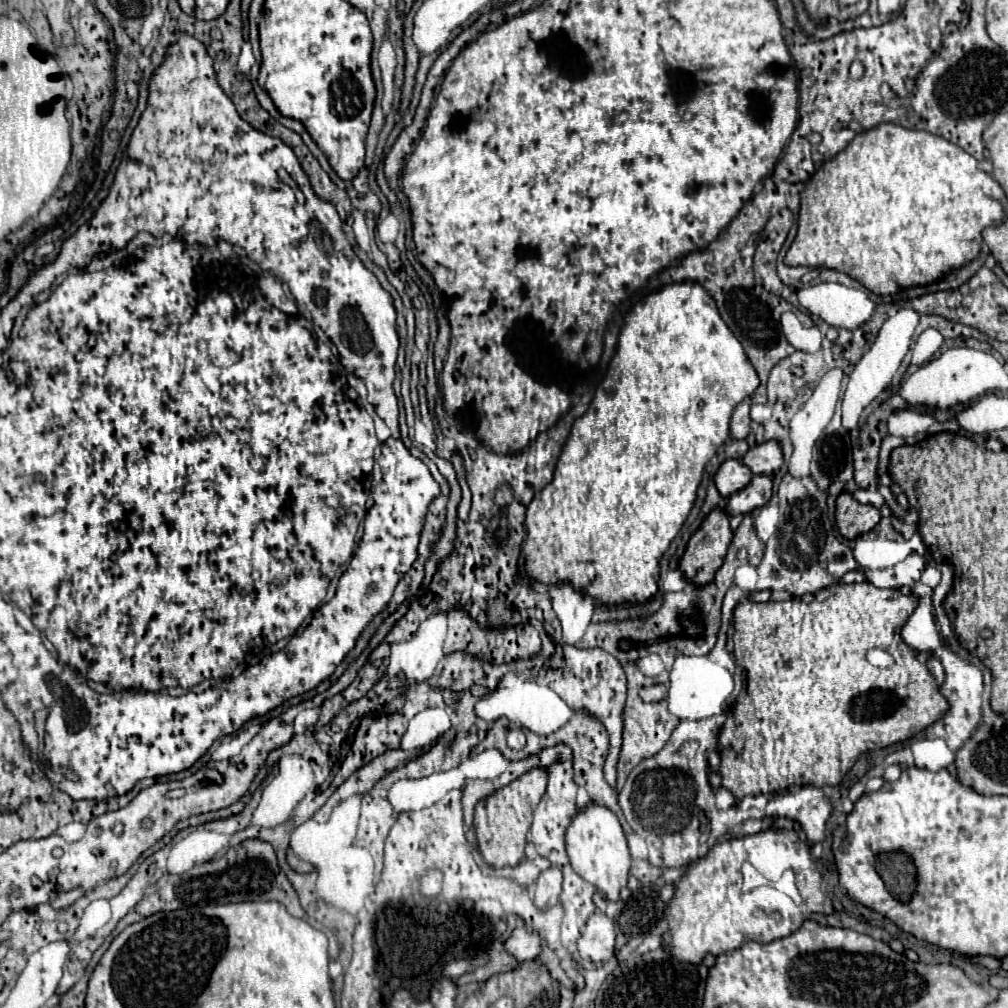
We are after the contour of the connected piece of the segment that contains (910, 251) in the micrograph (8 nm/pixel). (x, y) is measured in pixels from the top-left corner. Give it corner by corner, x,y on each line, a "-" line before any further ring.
882,123
858,133
848,149
826,161
800,193
798,235
784,263
844,271
876,295
934,283
950,269
970,263
980,253
982,229
1006,217
1004,191
976,165
978,161
962,147
928,131

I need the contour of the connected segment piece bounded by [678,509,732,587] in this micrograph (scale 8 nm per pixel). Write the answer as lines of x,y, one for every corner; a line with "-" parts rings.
714,509
690,537
678,565
686,581
692,581
696,587
704,587
714,581
714,573
720,569
724,553
732,541
732,529
728,523
730,519
726,513
722,509

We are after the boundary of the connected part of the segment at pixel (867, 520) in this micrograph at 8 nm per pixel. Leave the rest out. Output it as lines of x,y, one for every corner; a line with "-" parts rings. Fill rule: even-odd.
842,493
836,499
836,505
836,523
846,539
856,539
868,533
880,521
880,511
874,505
864,505
850,493

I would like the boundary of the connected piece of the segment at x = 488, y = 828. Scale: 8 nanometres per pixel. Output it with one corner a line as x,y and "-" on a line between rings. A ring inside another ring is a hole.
534,767
476,805
474,829
478,837
478,849
488,865
504,867
504,865
516,865
524,859
526,833
532,823
532,813
540,803
542,795
546,793
546,783
548,783
548,771
544,767

